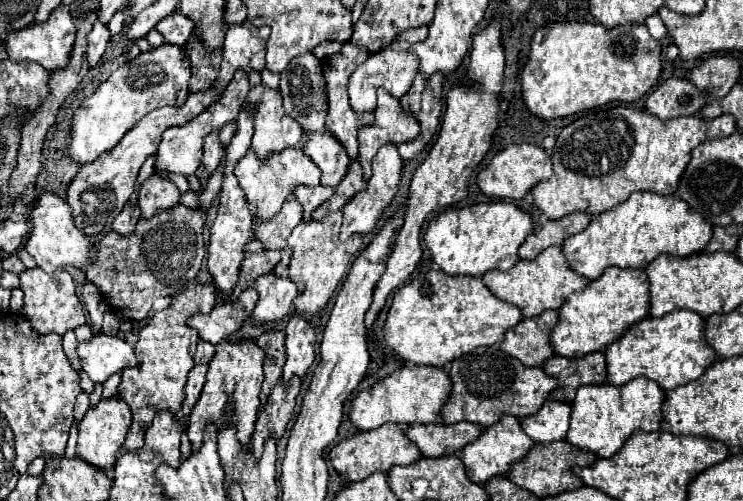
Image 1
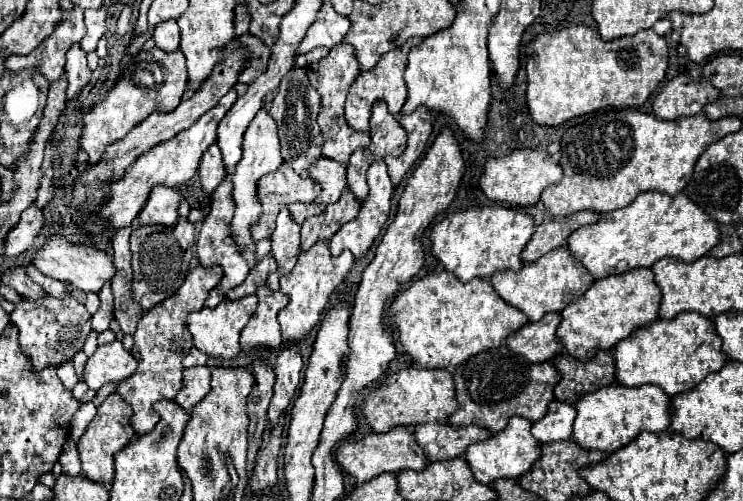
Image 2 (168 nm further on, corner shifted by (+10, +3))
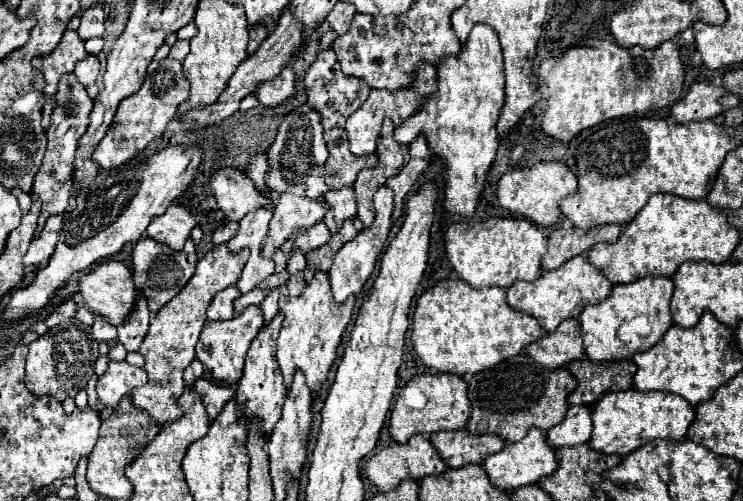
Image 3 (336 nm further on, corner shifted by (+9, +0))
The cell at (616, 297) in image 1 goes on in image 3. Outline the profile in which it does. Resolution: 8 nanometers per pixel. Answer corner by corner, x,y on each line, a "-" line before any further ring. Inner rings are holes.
645,276
631,284
615,284
605,300
589,304
589,308
585,308
579,316
585,356
593,362
605,362
625,360
635,352
649,350
673,326
669,312
671,294
673,282
665,276

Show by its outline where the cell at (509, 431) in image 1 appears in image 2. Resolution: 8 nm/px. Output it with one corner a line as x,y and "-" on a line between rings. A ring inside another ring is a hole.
512,417
512,421
508,423
508,429
494,433
490,439
468,447
466,461
478,483
490,485
492,481
502,479
502,477
518,479
524,473
528,473
528,469
532,469
532,465
540,459
540,443
532,437
530,427
532,427
532,421
522,419
522,417

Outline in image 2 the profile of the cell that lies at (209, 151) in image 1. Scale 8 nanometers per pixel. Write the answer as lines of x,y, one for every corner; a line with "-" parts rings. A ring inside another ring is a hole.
210,145
208,151
204,153
202,157
202,163
200,163
200,183
202,183
202,189
212,195
214,189
226,179
228,171
224,167
224,161
222,161
222,153
220,153
220,147
218,145

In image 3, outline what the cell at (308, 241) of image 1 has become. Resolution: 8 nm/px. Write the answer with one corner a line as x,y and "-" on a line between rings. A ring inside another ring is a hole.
321,270
315,272
311,282
307,282
301,296
281,296
279,308
283,310
285,320
283,320
279,338
277,338
277,360
279,360
287,388
291,384
295,368
301,368
311,392
313,394
319,392
319,388
327,380
327,372
335,360
335,350
341,342
341,334
351,320
353,304
355,304
355,296
349,296
349,300
345,300
345,304
337,304
333,300
329,276

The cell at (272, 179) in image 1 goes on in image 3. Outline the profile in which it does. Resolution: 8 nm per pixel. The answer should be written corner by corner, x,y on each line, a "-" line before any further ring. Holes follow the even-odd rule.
291,192
279,194
279,200
275,204
273,218
269,222
269,232
265,238
265,244
261,248
261,254
265,258
271,258
273,252
297,230
313,226
315,222
323,220
327,208
319,200
301,198

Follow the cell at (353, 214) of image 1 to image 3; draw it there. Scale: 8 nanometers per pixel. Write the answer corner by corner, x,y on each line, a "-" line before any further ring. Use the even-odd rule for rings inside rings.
385,184
375,192
373,196
373,204
375,204
375,222
369,228
363,228
353,240
349,240
345,246
339,248
339,252
333,256
333,268
329,270
329,280
333,286
333,296
335,300
341,304
347,300
349,294
359,294
363,284
367,282
367,278
371,276
377,256
383,252
385,248
385,240
391,228
391,210
393,210
393,190
387,188

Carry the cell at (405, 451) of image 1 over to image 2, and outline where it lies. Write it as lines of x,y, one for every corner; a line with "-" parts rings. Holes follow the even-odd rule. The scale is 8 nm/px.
396,427
388,433
380,433
380,435
370,433
366,437
362,437
360,441
344,443
338,449
338,463
356,479
358,485
364,481
370,481
386,471
392,471
392,473
398,473
404,469
422,471
428,465
422,447
414,439
414,427

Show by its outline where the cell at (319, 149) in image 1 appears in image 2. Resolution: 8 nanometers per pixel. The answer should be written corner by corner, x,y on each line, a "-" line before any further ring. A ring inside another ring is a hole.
320,157
320,161
316,161
316,165
312,167
310,177
322,187
322,193
316,199
320,205
336,203
346,189
346,165
340,165
338,161

